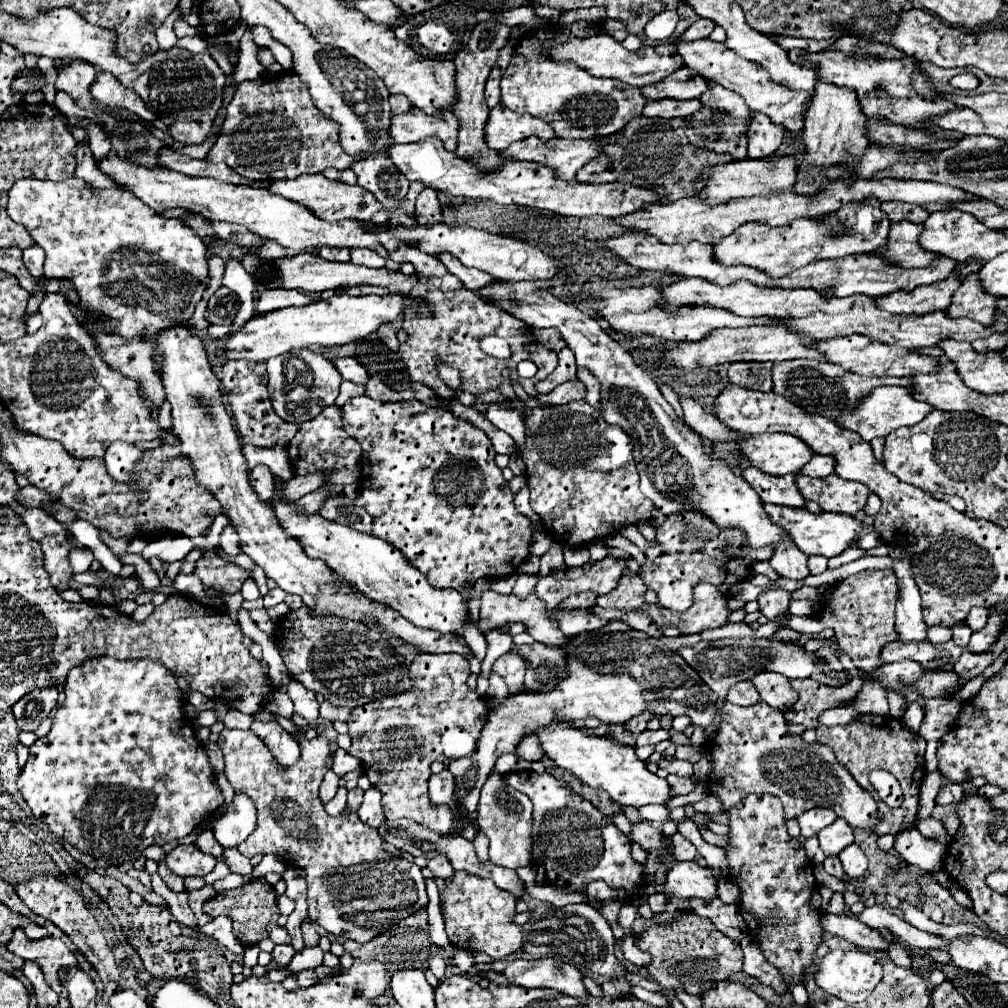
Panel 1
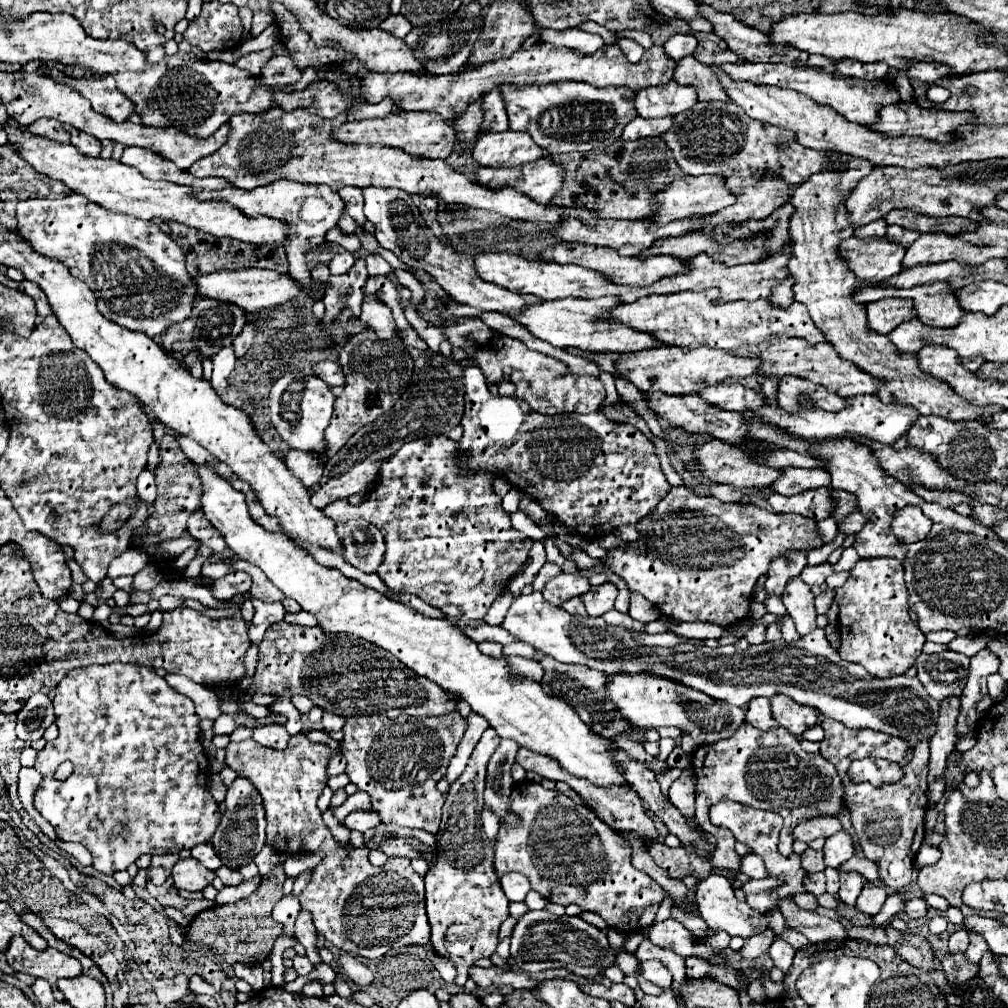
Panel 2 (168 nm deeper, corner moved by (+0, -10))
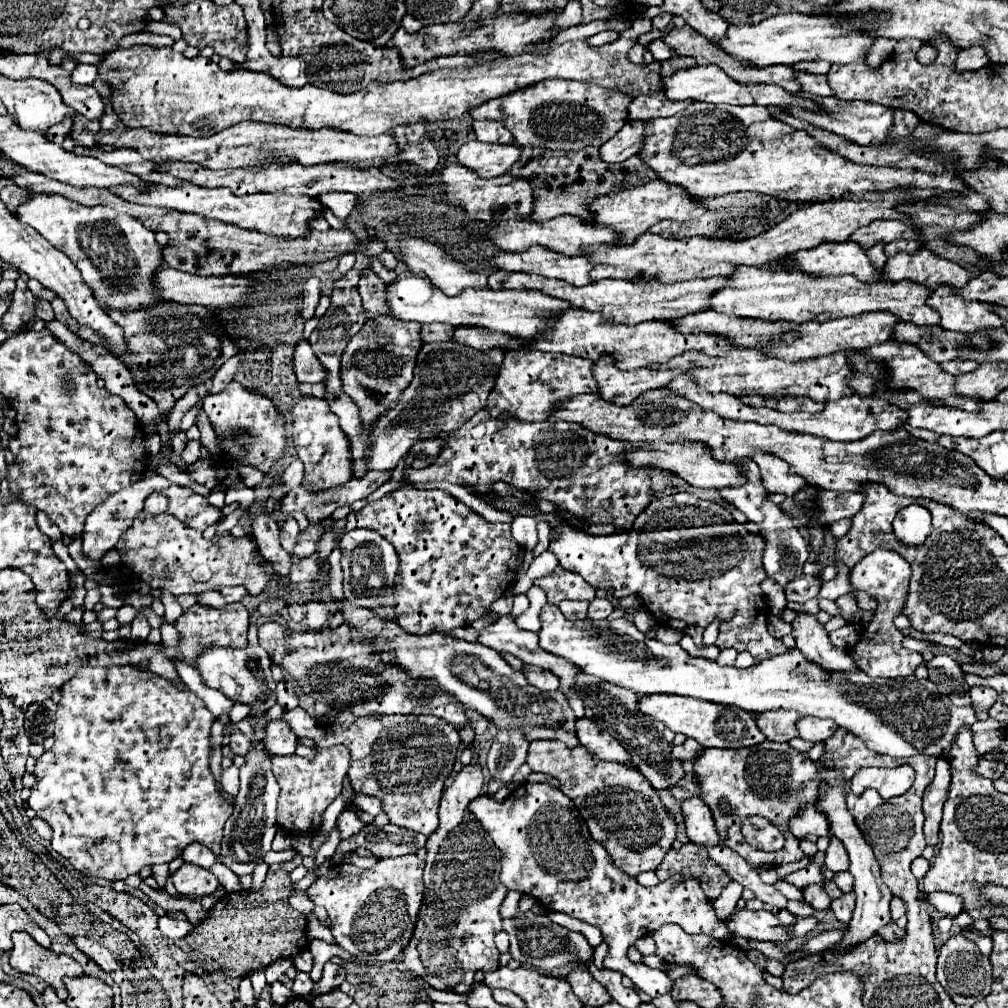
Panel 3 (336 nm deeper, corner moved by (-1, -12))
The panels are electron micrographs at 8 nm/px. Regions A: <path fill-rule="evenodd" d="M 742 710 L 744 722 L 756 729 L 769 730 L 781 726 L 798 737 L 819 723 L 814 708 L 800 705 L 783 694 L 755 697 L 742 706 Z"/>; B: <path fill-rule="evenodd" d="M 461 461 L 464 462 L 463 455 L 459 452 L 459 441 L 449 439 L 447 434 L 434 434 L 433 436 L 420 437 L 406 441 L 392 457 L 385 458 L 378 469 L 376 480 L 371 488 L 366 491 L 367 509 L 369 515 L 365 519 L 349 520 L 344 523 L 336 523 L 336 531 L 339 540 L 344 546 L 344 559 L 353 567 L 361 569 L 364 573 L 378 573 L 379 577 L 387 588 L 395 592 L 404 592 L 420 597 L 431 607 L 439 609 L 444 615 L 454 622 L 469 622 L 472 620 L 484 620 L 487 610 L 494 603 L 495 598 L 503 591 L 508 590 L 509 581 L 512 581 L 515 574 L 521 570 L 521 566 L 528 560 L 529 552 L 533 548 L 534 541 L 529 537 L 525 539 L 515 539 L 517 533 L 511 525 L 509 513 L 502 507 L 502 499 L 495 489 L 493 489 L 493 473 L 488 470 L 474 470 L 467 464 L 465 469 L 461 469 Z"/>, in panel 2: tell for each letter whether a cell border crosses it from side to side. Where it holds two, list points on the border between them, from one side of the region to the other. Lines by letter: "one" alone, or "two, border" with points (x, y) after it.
A: two, border (769, 698), (770, 712), (778, 725)
B: two, border (364, 520), (368, 520), (381, 533), (385, 543), (385, 550), (376, 572)

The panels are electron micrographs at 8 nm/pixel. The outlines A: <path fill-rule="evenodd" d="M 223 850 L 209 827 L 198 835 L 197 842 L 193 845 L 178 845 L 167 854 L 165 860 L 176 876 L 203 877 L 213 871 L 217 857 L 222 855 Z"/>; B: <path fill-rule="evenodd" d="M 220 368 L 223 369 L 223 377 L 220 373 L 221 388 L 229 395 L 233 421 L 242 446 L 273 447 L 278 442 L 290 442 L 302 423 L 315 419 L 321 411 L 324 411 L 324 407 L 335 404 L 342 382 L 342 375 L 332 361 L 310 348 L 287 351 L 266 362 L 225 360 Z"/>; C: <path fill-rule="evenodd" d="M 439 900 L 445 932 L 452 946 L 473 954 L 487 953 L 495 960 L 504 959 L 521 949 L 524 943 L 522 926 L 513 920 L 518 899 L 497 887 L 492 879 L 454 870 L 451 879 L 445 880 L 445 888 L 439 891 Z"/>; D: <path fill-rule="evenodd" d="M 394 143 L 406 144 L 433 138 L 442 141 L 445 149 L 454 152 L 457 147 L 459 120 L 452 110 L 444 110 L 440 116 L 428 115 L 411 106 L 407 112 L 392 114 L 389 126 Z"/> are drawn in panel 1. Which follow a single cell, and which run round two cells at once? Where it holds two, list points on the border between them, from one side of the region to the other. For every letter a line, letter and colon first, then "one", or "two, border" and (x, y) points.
A: two, border (193, 844), (205, 852), (216, 858)
B: two, border (266, 362), (266, 391), (270, 405), (282, 418), (298, 426)
C: one
D: one

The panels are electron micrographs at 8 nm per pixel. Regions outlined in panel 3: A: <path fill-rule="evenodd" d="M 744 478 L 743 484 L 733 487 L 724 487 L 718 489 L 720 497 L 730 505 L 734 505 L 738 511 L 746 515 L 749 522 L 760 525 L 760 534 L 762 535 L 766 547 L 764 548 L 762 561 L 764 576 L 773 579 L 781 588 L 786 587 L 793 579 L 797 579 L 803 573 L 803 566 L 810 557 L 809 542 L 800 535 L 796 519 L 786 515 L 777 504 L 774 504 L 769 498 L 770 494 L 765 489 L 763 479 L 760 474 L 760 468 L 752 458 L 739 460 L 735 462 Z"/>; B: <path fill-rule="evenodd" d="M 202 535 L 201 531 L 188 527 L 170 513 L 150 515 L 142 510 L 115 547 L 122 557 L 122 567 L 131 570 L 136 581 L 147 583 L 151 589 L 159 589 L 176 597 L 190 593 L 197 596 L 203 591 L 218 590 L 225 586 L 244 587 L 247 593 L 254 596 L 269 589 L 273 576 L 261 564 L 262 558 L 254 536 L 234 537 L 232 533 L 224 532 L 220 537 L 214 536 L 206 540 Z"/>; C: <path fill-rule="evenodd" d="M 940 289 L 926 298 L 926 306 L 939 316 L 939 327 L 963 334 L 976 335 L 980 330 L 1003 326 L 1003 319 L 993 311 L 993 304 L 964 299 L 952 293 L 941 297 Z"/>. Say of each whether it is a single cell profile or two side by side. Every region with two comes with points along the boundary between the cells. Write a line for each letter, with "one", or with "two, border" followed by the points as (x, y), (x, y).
A: one
B: one
C: one

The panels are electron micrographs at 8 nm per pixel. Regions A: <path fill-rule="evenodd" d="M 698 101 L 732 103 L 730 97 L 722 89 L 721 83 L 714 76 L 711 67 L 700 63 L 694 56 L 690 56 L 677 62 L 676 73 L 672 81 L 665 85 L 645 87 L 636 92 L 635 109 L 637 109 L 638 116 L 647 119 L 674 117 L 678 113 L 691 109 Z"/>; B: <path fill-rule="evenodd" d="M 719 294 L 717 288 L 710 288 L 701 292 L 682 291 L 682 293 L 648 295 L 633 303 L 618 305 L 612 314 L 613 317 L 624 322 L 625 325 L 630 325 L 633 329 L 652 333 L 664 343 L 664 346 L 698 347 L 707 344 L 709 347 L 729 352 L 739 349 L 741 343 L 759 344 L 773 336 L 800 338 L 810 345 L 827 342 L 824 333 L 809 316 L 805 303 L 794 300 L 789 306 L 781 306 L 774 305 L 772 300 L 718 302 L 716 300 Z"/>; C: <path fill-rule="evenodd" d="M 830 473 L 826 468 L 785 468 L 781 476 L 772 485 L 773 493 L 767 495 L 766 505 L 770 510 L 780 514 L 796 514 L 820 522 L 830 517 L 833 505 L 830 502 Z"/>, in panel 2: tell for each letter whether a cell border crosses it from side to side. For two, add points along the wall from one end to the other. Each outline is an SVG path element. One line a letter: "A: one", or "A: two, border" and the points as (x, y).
A: two, border (673, 80), (675, 79), (680, 84), (691, 85), (696, 91), (698, 100)
B: one
C: two, border (830, 486), (808, 488), (789, 495), (773, 491)

